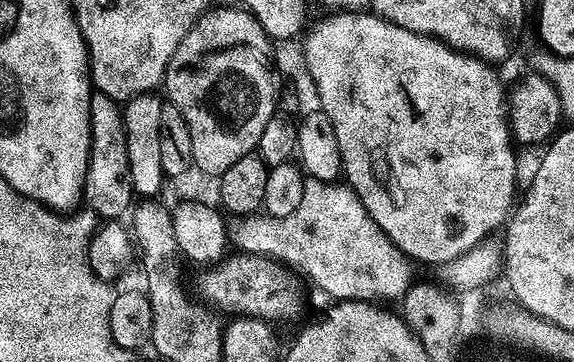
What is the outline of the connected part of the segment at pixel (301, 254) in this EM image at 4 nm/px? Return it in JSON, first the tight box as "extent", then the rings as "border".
{"extent":[231,179,414,302],"border":[[[306,179],[305,189],[303,190],[303,202],[299,202],[299,210],[295,210],[295,214],[291,214],[287,218],[275,218],[268,214],[248,215],[236,221],[237,225],[232,225],[231,240],[234,245],[238,244],[240,251],[245,254],[262,254],[270,258],[284,262],[289,266],[296,266],[298,269],[305,268],[304,275],[314,280],[323,291],[327,292],[334,301],[338,300],[367,300],[370,302],[381,302],[385,300],[393,300],[404,296],[410,285],[414,283],[413,276],[414,265],[408,256],[405,256],[400,250],[393,245],[391,238],[387,238],[387,234],[383,234],[383,230],[379,230],[379,226],[367,214],[367,210],[363,206],[360,198],[353,193],[352,188],[345,182],[330,182],[327,180]]]}

